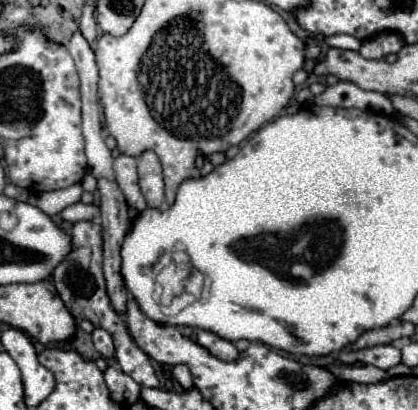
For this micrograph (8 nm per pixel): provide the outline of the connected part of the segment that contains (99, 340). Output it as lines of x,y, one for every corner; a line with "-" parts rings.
95,328
91,336
93,336
93,344
95,344
97,352
99,352
103,358
111,360
111,358
115,356
115,346
113,346
111,334
107,334
107,330
103,330
103,328

